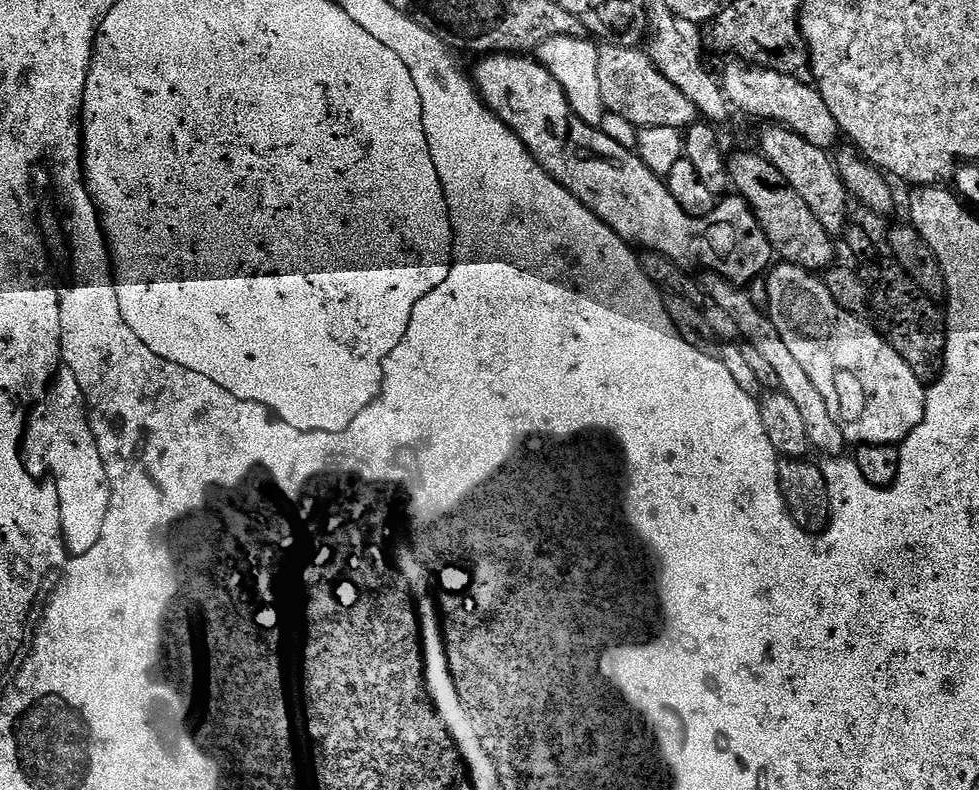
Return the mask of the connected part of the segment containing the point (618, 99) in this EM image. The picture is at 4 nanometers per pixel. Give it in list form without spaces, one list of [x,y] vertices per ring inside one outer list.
[[[608,44],[601,49],[598,67],[600,76],[604,79],[606,107],[609,113],[626,118],[638,129],[659,126],[683,131],[690,125],[697,123],[700,113],[695,104],[662,74],[647,51]]]

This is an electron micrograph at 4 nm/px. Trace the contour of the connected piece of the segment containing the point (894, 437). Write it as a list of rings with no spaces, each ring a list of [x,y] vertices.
[[[780,262],[775,265],[776,280],[780,283],[780,301],[774,313],[776,328],[782,340],[790,346],[795,360],[806,370],[807,377],[817,386],[826,400],[827,409],[834,422],[841,427],[842,434],[853,445],[895,445],[904,443],[906,437],[924,420],[926,410],[925,381],[919,380],[906,366],[902,354],[894,350],[894,346],[884,339],[875,327],[872,328],[861,317],[850,314],[839,304],[828,289],[823,279],[817,278],[807,268],[799,268],[796,264]]]

